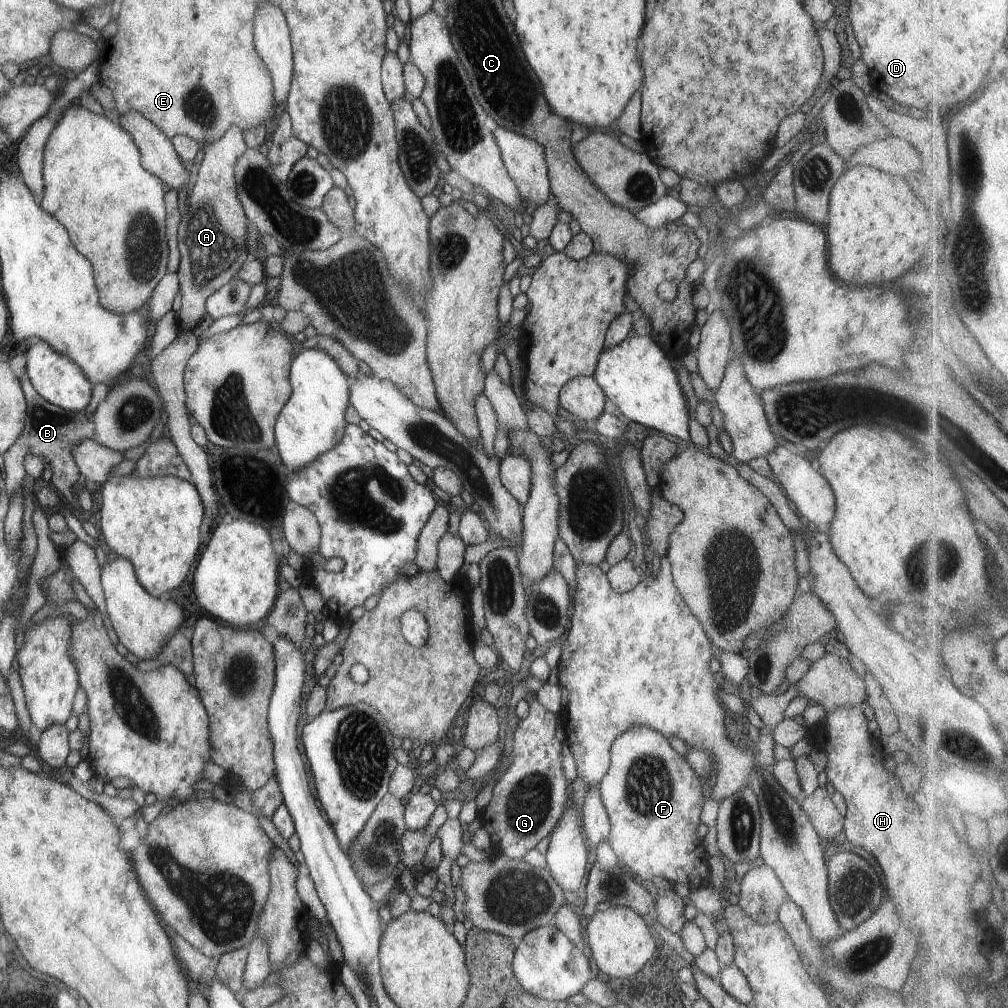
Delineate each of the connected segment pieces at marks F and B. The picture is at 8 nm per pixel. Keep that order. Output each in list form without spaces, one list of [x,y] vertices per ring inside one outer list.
[[[629,726],[611,742],[609,756],[609,768],[601,777],[599,786],[600,797],[610,822],[605,839],[617,857],[617,864],[629,873],[638,875],[640,879],[666,885],[684,884],[690,890],[703,885],[713,887],[709,883],[709,867],[702,841],[695,835],[704,803],[701,793],[703,782],[698,774],[682,756],[671,749],[667,739],[649,726]]]
[[[26,371],[17,380],[21,386],[23,398],[25,398],[25,422],[23,422],[21,434],[17,436],[17,440],[2,455],[7,497],[11,498],[11,494],[17,492],[17,488],[21,487],[21,481],[26,474],[23,468],[23,456],[33,454],[48,462],[51,466],[51,484],[67,498],[67,496],[71,496],[71,488],[78,485],[82,479],[73,458],[71,458],[71,448],[79,440],[93,438],[93,420],[91,420],[91,416],[85,416],[84,410],[69,412],[43,400],[31,386]]]

